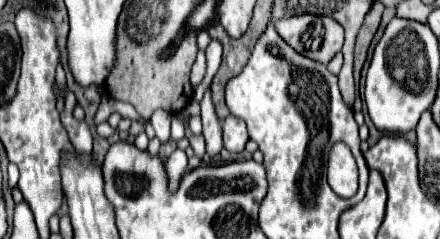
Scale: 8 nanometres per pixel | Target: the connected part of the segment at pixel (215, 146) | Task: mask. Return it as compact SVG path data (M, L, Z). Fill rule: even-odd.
M211 90L205 92L201 100L201 120L203 120L203 138L207 144L207 154L213 158L221 152L223 140L221 140L221 122L217 120L213 100L211 100Z

